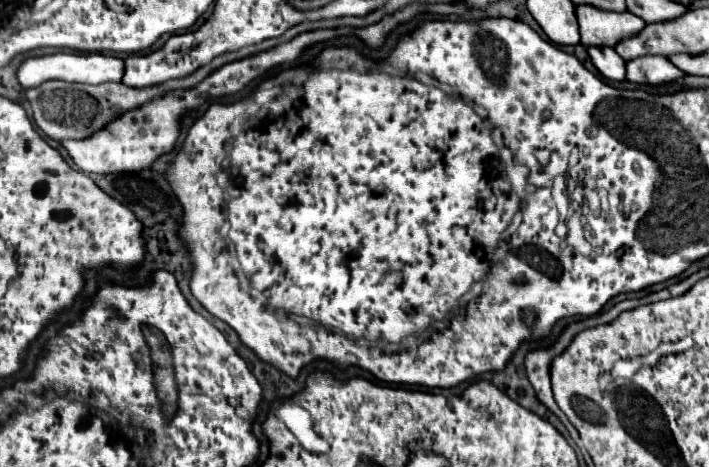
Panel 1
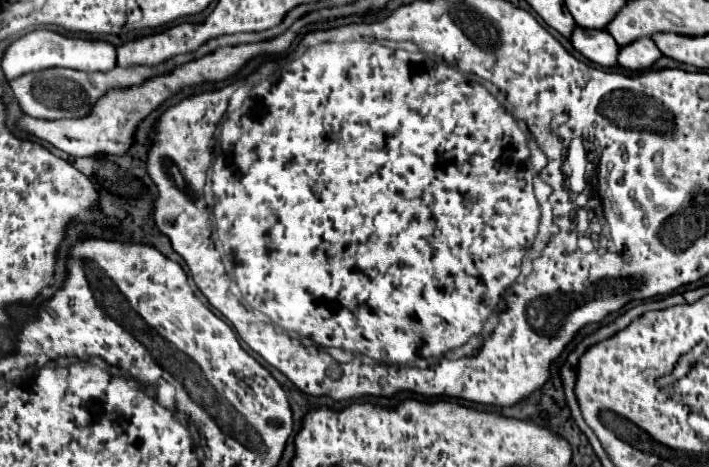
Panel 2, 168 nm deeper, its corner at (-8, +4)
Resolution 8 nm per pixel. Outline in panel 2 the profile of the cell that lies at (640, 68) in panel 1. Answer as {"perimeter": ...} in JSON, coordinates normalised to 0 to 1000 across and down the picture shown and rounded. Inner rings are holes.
{"perimeter":[[[900,81],[900,90],[889,90],[886,99],[874,99],[872,137],[883,150],[911,150],[917,146],[928,124],[931,107],[917,81]]]}

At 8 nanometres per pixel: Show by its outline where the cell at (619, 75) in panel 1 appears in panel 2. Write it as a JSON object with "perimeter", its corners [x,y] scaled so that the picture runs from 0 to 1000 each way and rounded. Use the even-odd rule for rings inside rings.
{"perimeter":[[[821,56],[810,60],[804,90],[821,120],[852,146],[860,146],[863,116],[872,120],[874,107],[874,99],[869,99],[866,81],[855,64],[824,64]]]}

